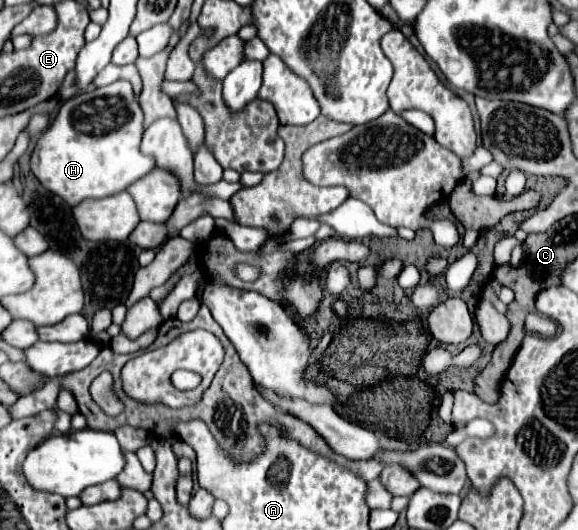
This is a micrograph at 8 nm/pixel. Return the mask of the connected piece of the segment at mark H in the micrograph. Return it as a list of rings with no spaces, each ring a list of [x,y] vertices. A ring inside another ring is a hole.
[[[116,81],[68,99],[48,127],[48,133],[36,143],[30,165],[48,191],[74,207],[88,197],[100,199],[126,191],[156,167],[156,159],[140,151],[142,133],[144,111],[132,83]]]

